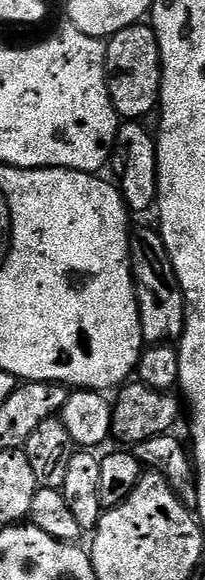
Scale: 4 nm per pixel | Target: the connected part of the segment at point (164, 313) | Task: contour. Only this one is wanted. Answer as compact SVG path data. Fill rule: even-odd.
M135 228L131 232L130 272L134 275L134 294L138 297L143 342L151 346L181 338L182 328L186 326L186 300L176 279L172 259L162 242L162 234L157 228Z

